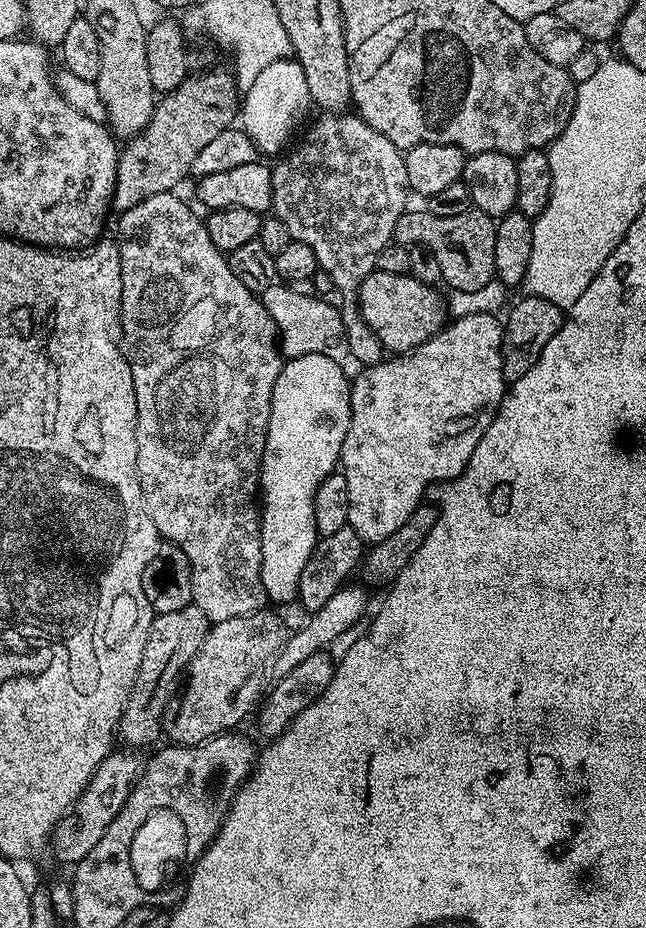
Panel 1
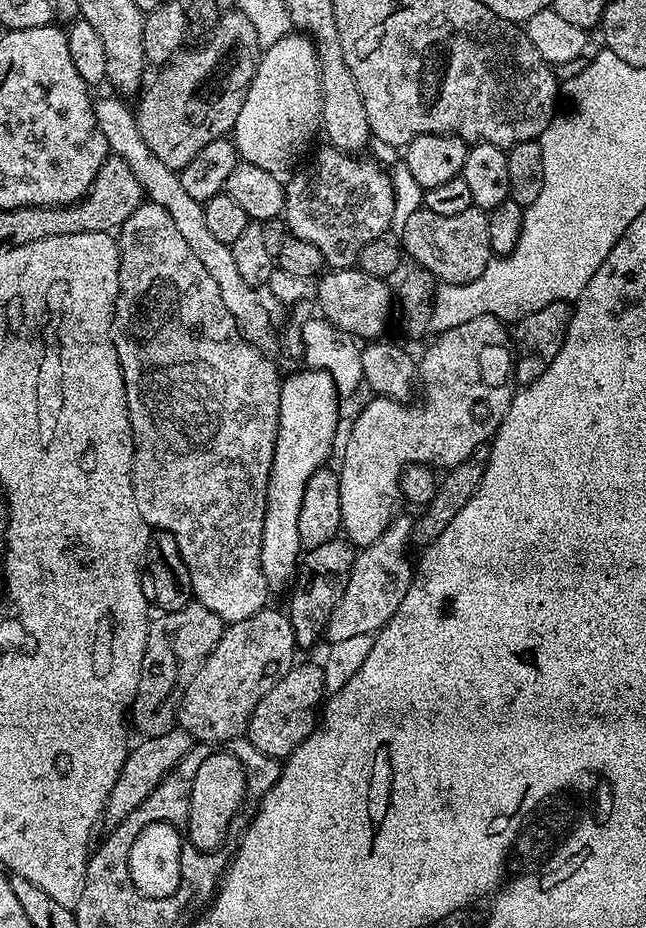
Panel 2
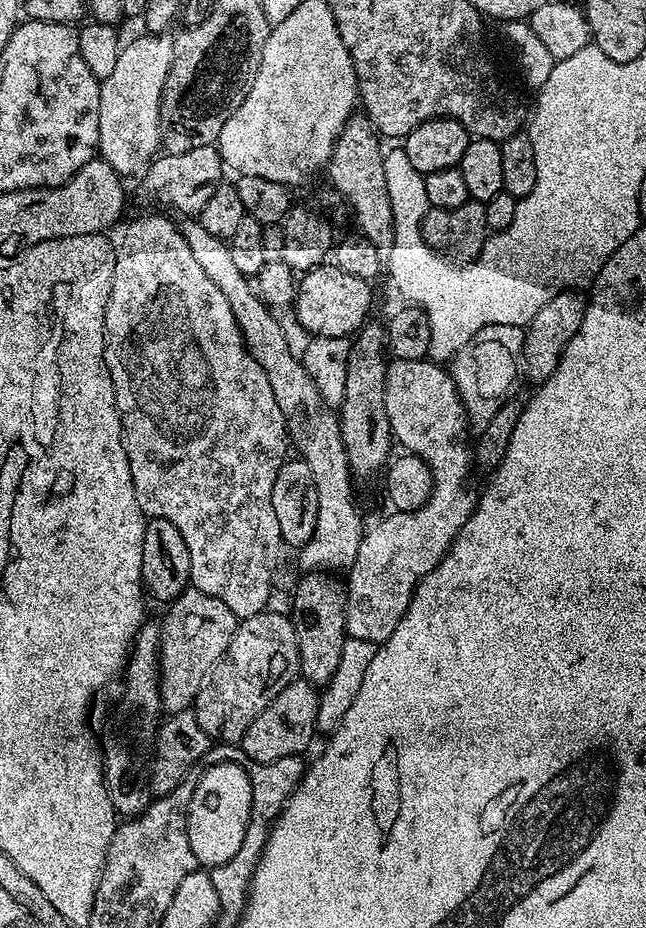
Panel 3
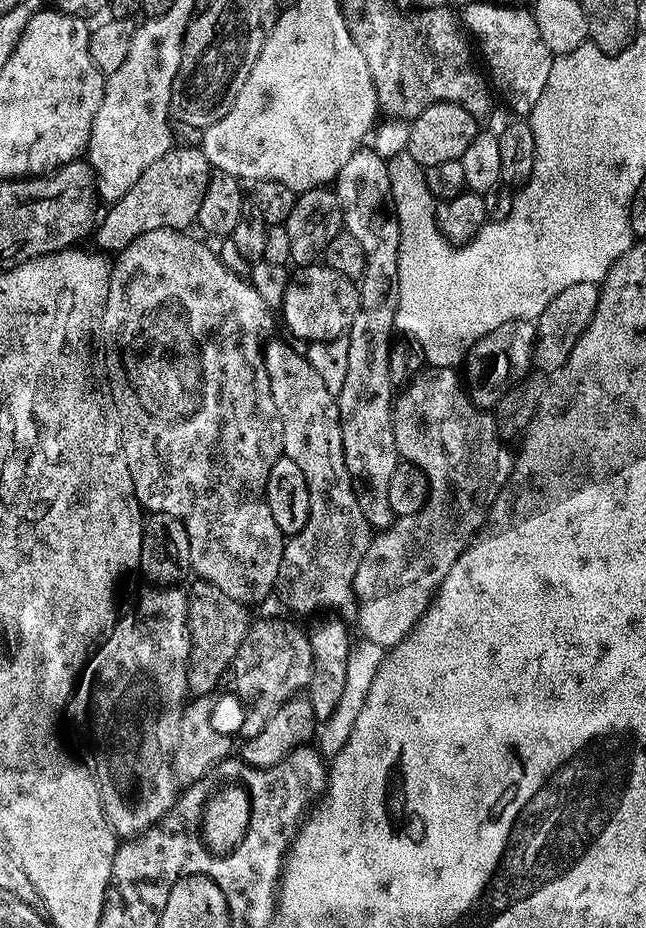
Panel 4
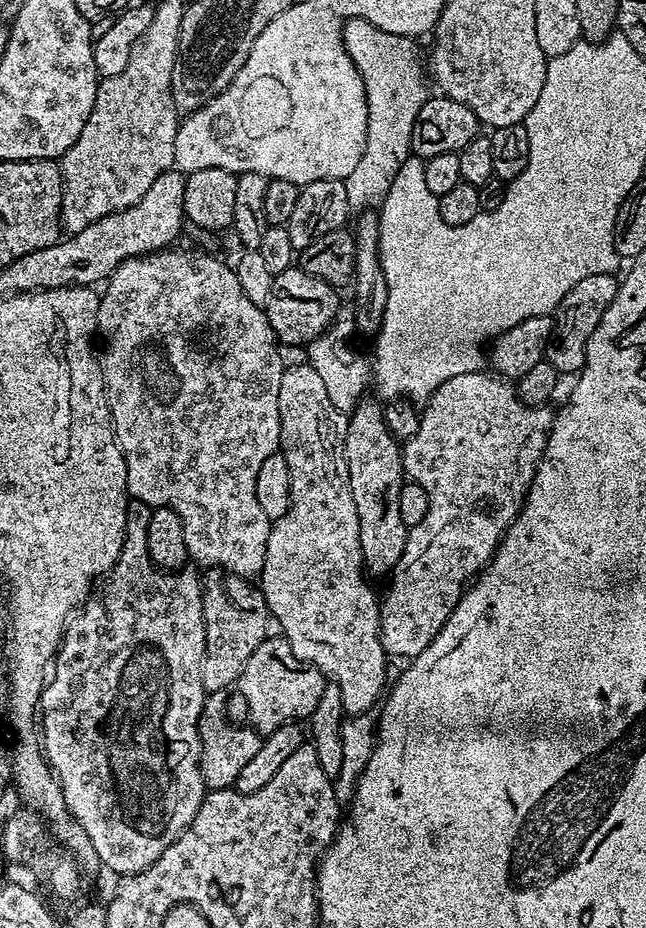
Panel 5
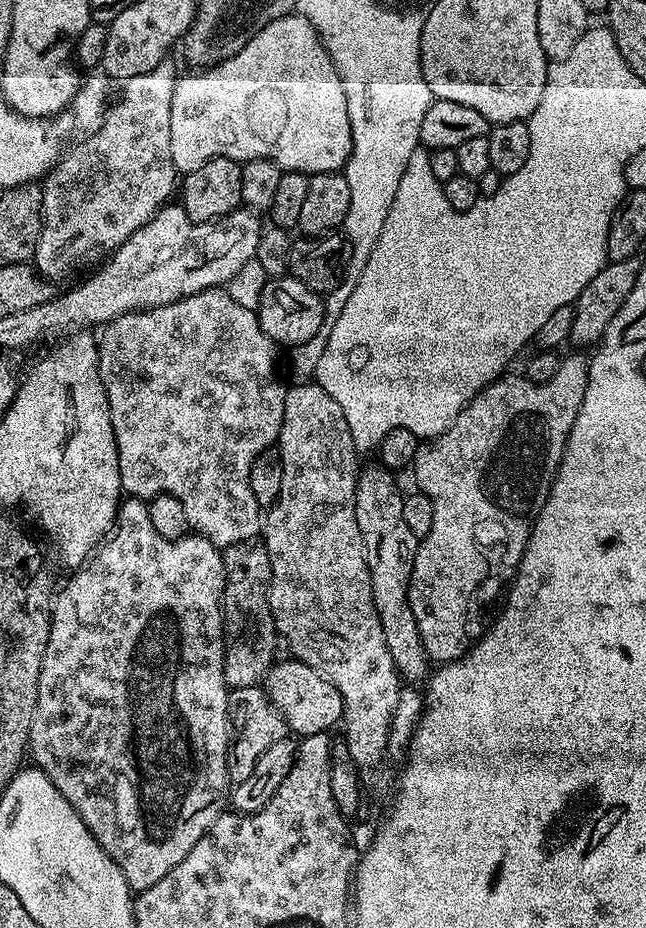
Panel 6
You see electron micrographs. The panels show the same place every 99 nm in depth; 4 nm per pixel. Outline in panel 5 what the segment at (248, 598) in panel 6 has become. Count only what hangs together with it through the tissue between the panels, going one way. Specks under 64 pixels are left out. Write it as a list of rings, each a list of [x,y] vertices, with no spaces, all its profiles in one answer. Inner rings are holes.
[[[209,571],[207,576],[207,587],[204,590],[204,625],[208,649],[204,655],[202,682],[205,693],[224,692],[231,684],[233,687],[239,681],[242,670],[246,662],[250,662],[254,650],[258,650],[260,643],[268,639],[270,616],[267,611],[259,612],[256,608],[243,608],[242,605],[235,604],[227,586],[224,585],[225,577],[219,571]]]

